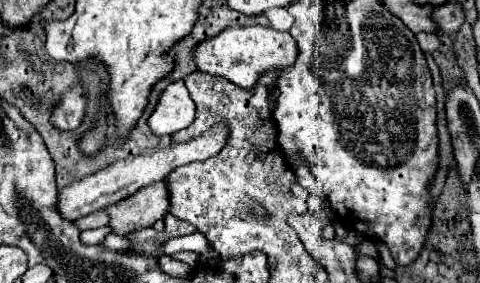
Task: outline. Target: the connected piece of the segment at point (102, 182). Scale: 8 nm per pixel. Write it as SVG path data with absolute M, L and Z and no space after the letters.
M216 124L212 130L208 130L206 134L198 136L198 138L192 138L186 144L162 144L162 146L158 146L150 152L144 152L140 156L130 156L126 160L116 160L112 166L108 166L104 170L98 170L96 174L86 176L80 182L74 182L68 188L62 188L60 194L58 194L58 210L62 212L64 218L74 222L74 220L78 220L78 218L82 218L90 212L106 208L108 204L118 202L118 200L134 194L136 190L140 190L148 184L164 180L164 176L170 174L180 164L206 160L206 158L218 154L222 150L226 138L228 138L228 126L226 124Z

